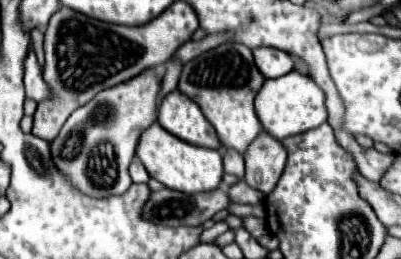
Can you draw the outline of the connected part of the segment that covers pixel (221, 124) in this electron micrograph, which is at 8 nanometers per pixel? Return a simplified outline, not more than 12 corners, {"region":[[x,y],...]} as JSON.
{"region":[[225,42],[183,66],[221,146],[245,154],[263,132],[253,106],[265,76]]}

